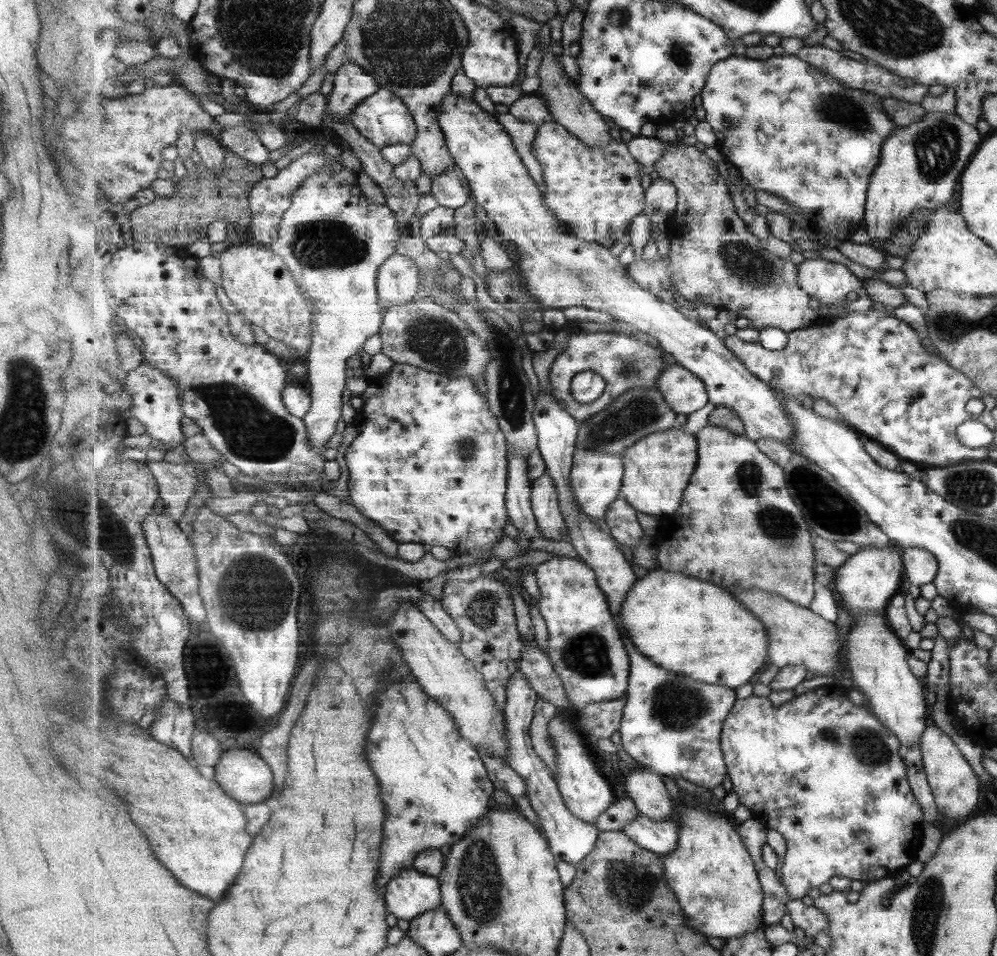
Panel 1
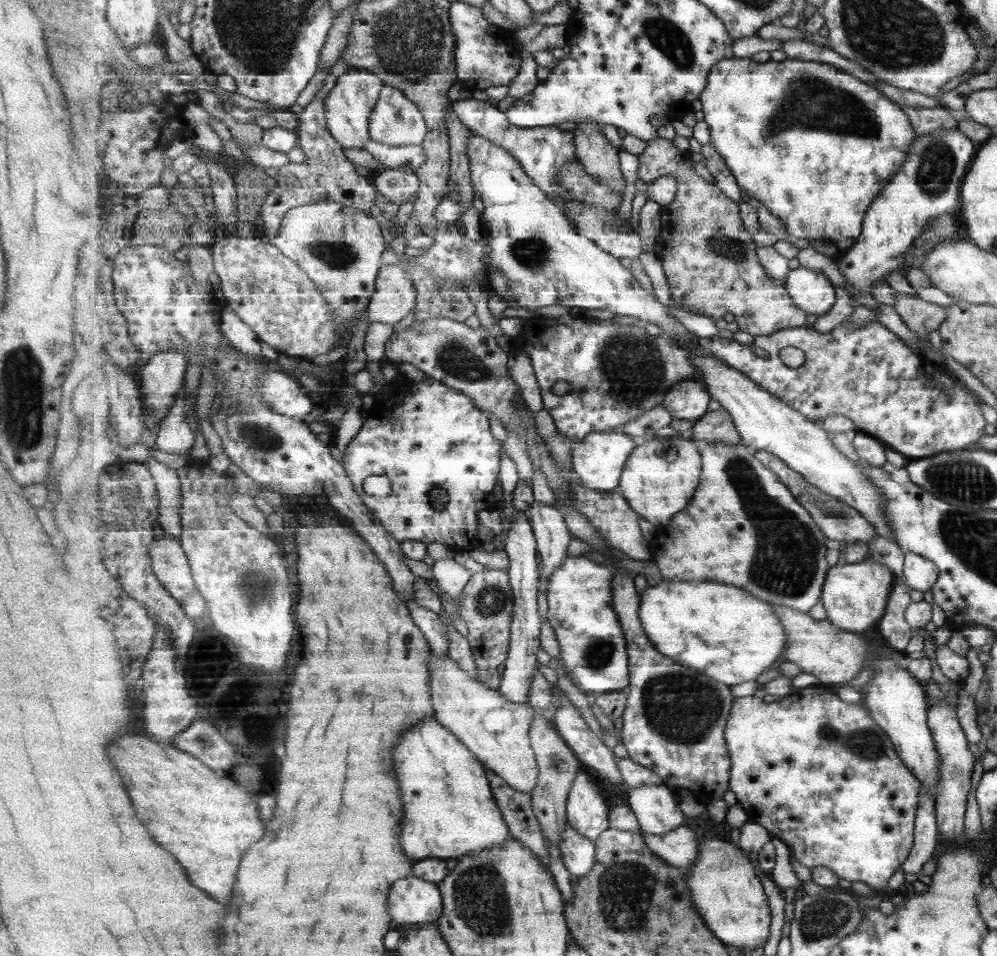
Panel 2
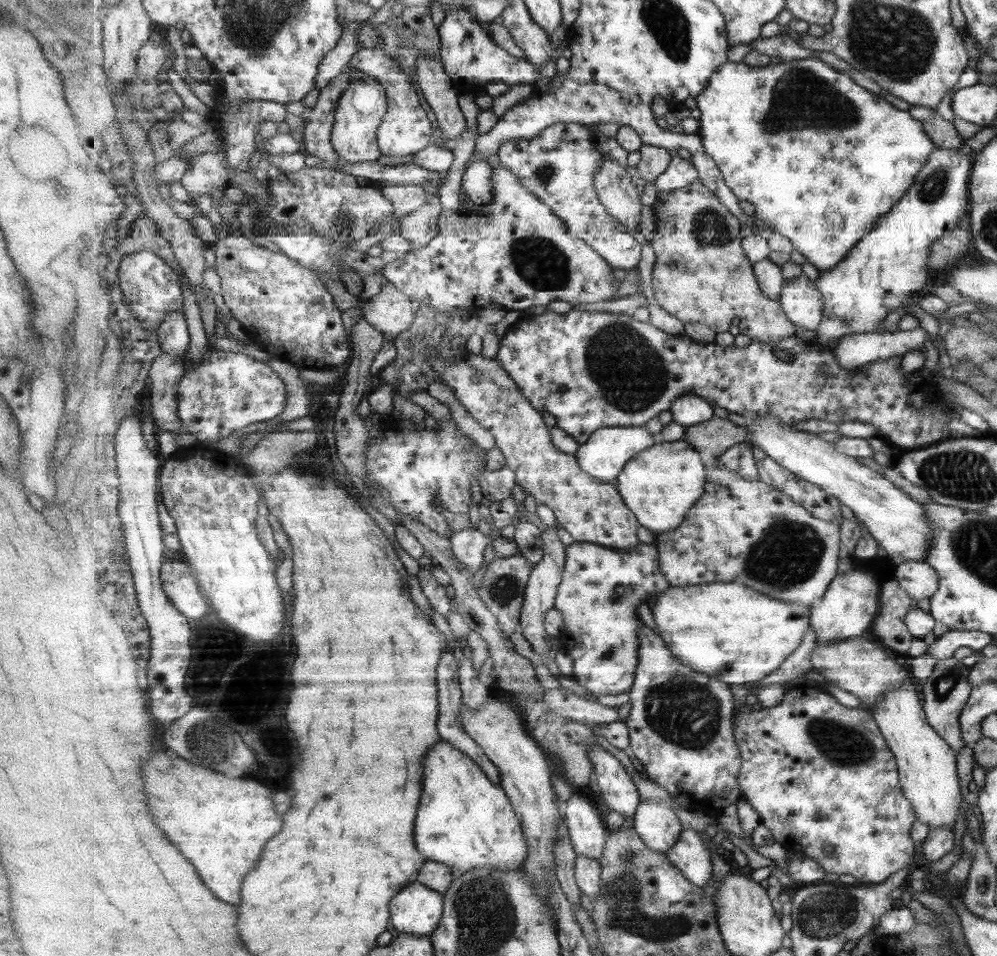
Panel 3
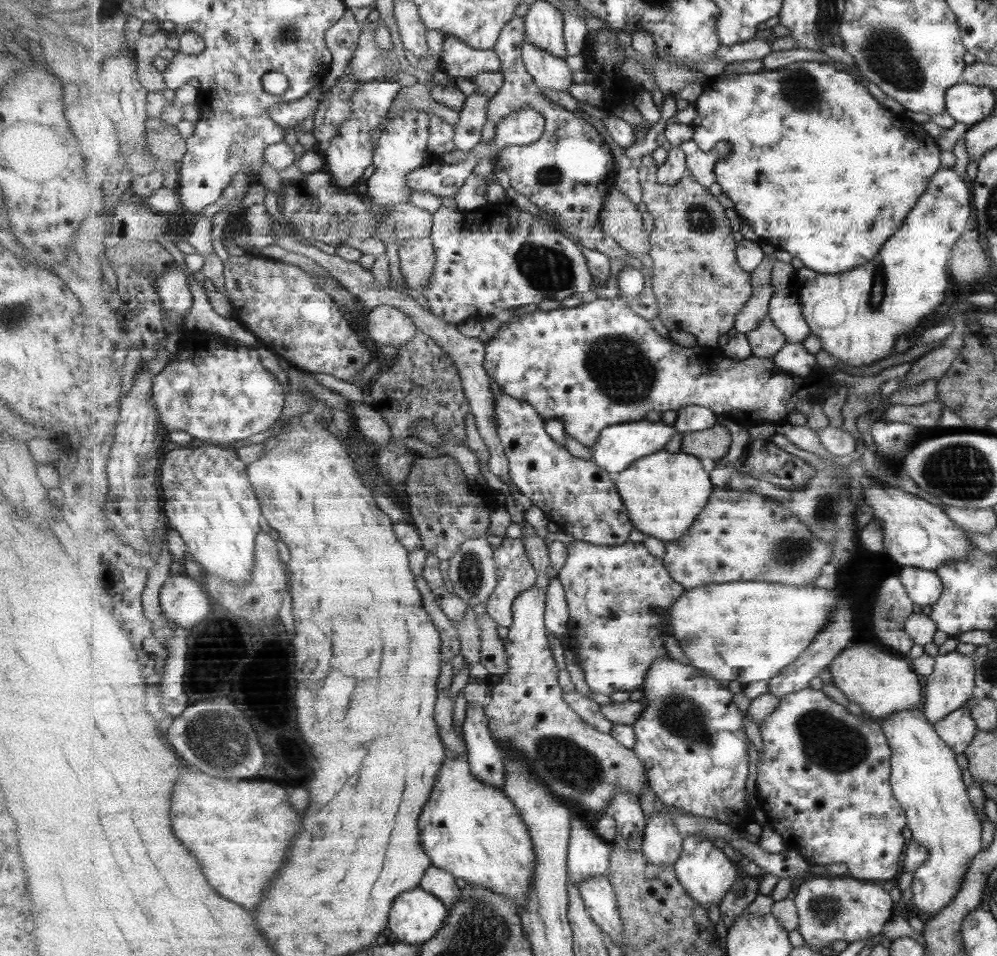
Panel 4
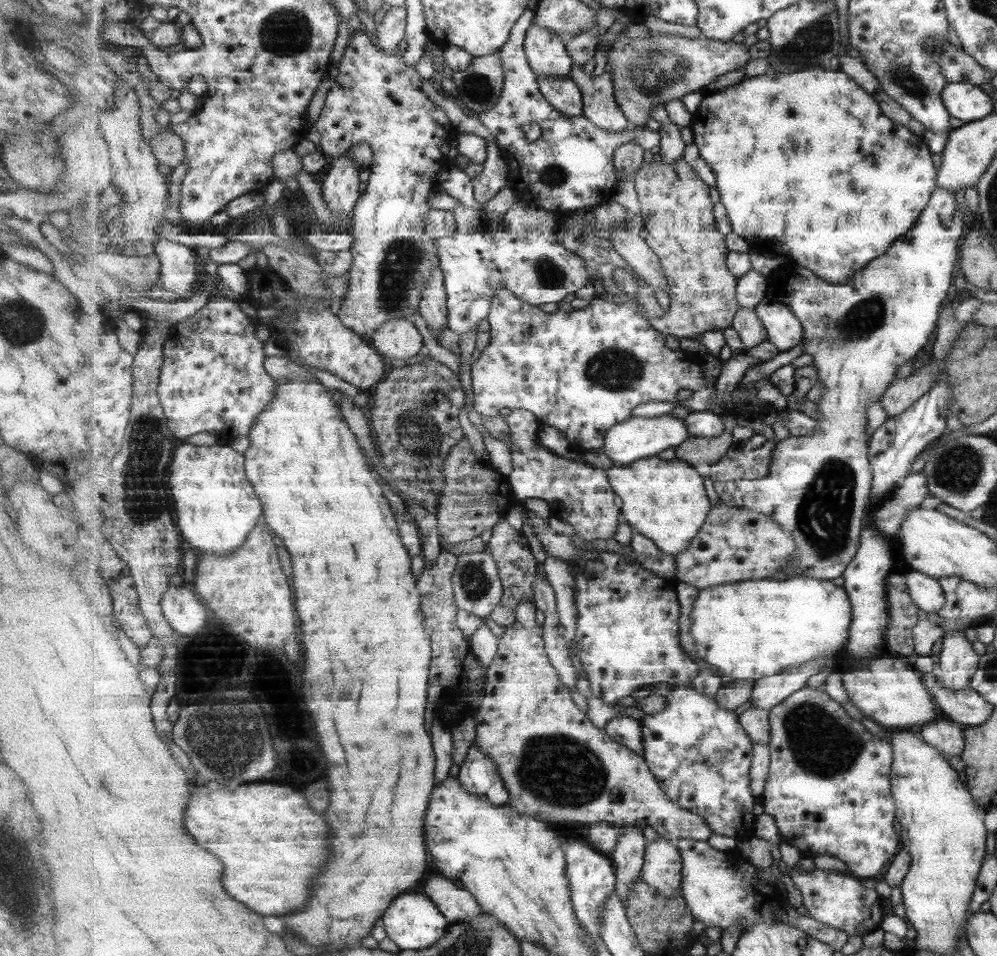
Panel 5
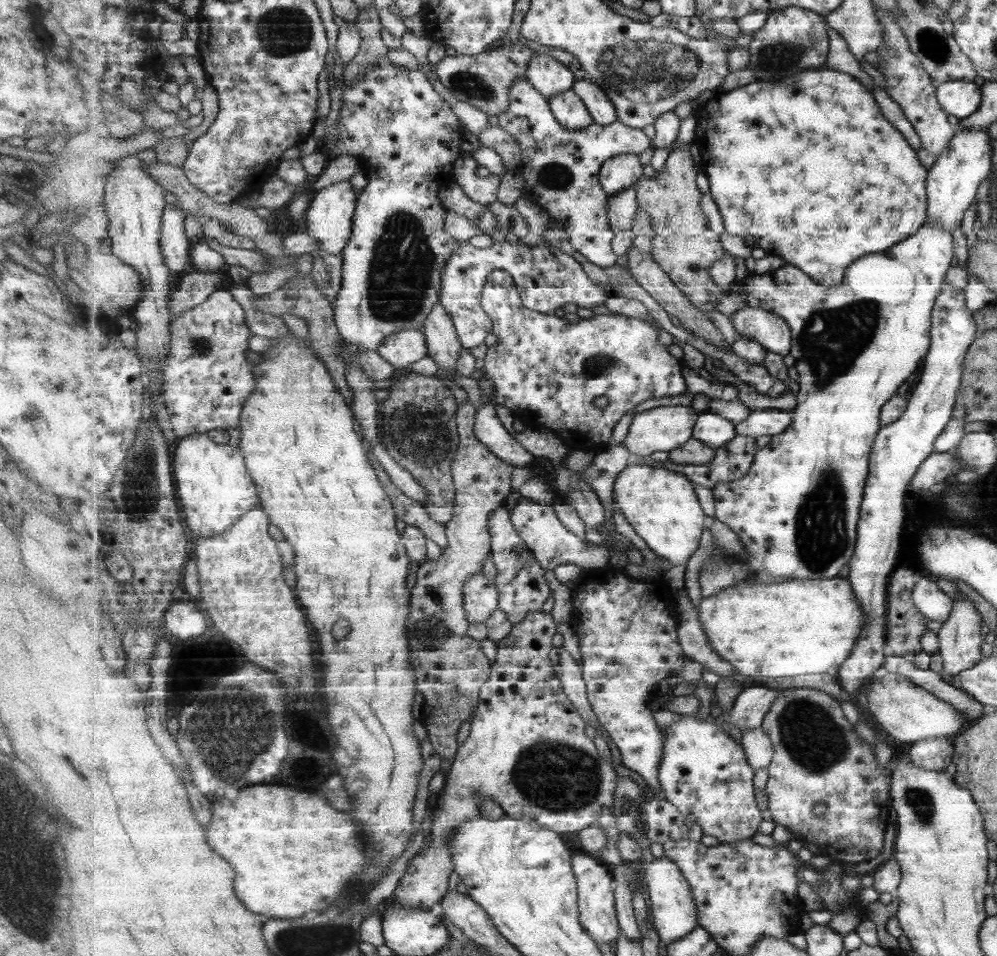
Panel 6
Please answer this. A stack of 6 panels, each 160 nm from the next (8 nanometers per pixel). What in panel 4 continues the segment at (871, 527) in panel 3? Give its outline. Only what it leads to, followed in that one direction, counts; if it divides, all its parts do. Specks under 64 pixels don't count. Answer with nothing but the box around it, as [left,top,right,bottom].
[863,478,972,571]

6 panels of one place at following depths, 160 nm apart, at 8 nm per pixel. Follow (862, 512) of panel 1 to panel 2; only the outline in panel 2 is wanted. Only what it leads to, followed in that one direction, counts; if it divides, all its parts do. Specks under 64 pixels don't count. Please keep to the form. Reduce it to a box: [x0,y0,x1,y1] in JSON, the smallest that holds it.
[754,450,879,545]

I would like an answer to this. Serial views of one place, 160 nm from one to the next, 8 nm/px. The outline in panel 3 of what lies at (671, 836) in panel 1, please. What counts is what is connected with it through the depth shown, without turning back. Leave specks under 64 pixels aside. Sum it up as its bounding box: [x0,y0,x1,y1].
[667,830,713,889]

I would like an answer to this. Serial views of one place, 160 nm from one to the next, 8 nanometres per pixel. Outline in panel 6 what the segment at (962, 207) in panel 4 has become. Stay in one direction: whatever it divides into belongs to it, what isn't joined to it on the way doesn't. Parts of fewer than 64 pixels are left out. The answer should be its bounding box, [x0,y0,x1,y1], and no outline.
[712,222,953,584]

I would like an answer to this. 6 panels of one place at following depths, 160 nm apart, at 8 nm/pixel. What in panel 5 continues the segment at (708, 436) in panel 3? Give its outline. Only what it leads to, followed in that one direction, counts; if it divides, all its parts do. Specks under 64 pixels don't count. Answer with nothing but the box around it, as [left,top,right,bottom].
[675,413,737,465]

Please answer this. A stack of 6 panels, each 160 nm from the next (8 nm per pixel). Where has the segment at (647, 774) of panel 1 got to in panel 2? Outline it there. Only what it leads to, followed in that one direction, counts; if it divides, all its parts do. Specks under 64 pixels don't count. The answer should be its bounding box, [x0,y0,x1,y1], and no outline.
[628,783,685,835]

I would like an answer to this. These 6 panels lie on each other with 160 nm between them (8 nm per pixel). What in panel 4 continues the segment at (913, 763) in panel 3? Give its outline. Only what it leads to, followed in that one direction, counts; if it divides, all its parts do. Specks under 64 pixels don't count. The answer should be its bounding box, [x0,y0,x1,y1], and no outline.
[882,710,981,916]

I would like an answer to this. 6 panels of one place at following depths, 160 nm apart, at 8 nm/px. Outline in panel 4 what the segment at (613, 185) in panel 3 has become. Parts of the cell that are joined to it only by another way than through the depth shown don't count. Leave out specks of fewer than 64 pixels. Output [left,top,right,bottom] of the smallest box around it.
[600,186,650,257]

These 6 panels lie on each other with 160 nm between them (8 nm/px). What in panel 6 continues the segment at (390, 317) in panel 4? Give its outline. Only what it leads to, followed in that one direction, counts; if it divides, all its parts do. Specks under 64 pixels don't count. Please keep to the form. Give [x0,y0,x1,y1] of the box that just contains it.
[379,330,428,369]

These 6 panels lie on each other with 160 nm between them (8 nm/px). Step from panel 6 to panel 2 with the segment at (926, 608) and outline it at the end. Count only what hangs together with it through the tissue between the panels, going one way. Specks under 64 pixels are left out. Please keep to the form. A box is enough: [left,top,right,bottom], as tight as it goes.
[902,551,938,592]

